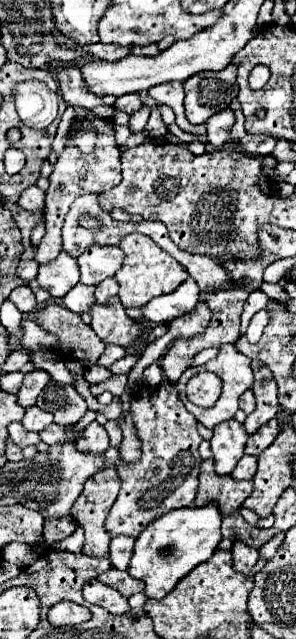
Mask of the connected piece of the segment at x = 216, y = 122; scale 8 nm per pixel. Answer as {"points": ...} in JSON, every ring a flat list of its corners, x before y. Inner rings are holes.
{"points":[[221,110,219,114,213,114,209,118,209,122,203,122,207,128,207,142,213,146,221,146,225,142,229,142,229,132,231,126,235,124,235,116,233,110]]}

